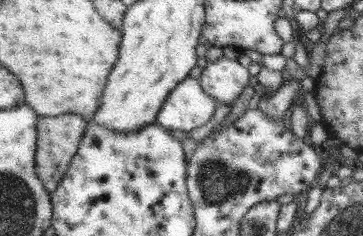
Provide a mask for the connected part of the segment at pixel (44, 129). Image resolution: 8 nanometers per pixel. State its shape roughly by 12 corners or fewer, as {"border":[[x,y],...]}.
{"border":[[37,115],[35,170],[52,193],[77,154],[81,115]]}

